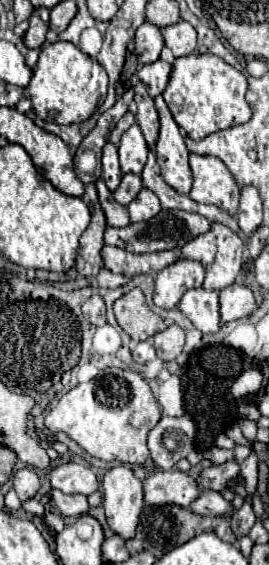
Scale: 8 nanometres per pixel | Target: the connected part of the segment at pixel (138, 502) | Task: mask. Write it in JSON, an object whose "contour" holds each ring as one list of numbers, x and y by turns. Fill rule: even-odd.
{"contour":[[115,467,103,477,103,509,111,531,125,541,135,537,143,511,143,487,129,467]]}

